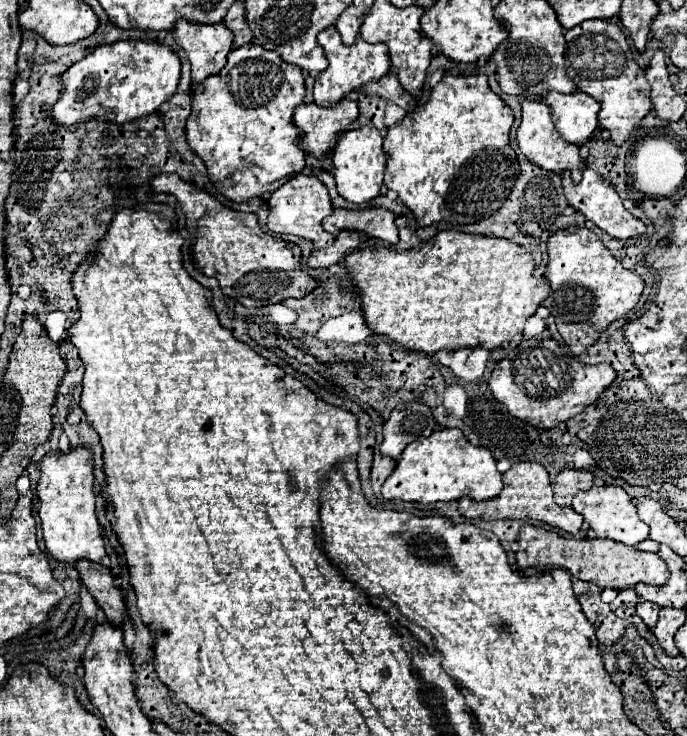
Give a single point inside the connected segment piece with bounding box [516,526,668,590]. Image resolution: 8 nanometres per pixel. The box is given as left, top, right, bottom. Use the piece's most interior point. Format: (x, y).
(610, 564)

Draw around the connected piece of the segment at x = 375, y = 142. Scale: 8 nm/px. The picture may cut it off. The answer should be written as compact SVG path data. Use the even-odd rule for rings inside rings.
M360 126L356 130L346 130L334 146L332 152L332 176L336 180L338 194L354 204L364 204L380 194L386 158L382 150L382 136L374 126Z

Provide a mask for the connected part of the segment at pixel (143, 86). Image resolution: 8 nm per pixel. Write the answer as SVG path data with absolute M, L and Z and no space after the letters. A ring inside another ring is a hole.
M122 40L98 46L92 54L72 64L62 76L62 92L52 106L52 116L60 126L74 126L86 120L132 122L148 116L168 102L180 80L180 60L172 48L150 40Z

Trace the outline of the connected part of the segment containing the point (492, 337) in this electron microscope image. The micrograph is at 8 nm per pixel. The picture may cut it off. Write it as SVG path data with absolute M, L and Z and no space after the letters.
M454 230L438 232L418 252L394 252L386 246L354 250L346 256L344 264L348 278L362 300L364 320L368 314L368 328L372 334L384 336L394 346L430 356L442 350L452 352L474 346L484 346L486 350L500 348L504 342L510 342L522 332L524 322L550 294L548 282L542 276L536 276L532 256L524 248L504 238L476 236Z

